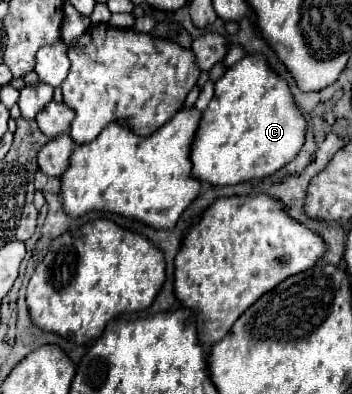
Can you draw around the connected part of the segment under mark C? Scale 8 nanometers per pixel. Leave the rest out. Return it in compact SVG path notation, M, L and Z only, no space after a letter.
M260 54L244 56L240 62L230 66L224 76L214 84L214 98L202 112L200 126L190 150L192 176L212 186L234 186L252 178L264 178L286 166L304 144L306 120L296 108L288 84L264 62Z

